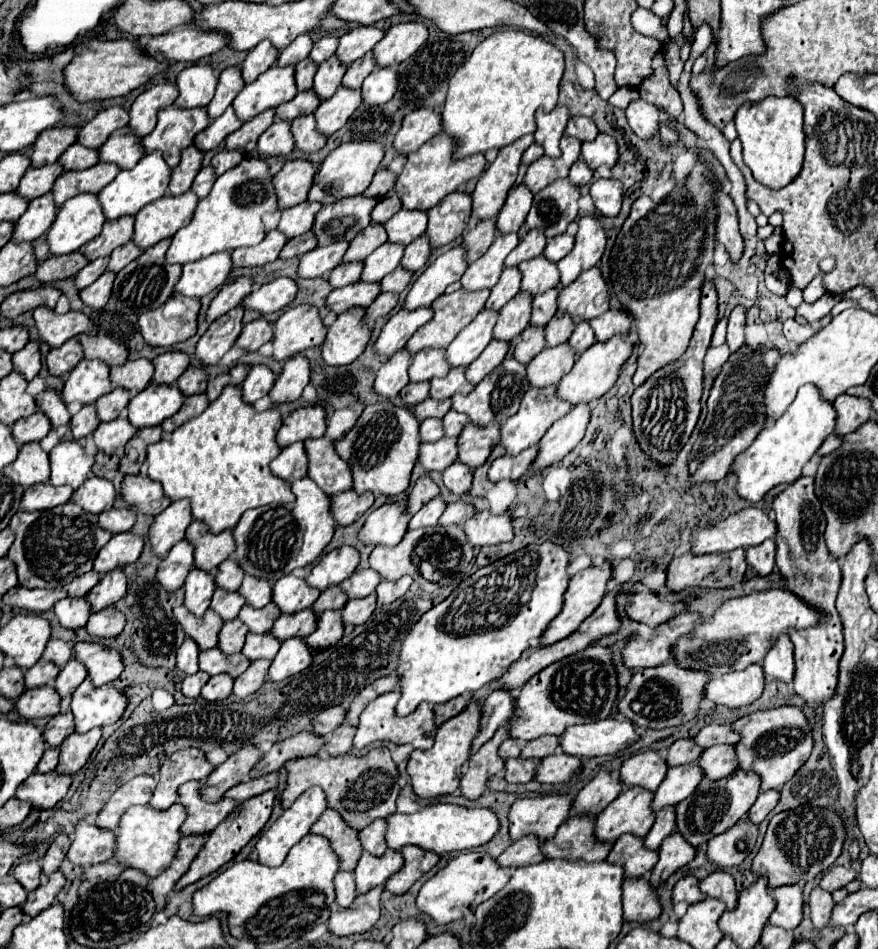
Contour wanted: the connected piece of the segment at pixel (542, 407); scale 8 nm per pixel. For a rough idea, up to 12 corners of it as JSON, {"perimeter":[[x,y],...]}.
{"perimeter":[[558,384],[532,386],[502,424],[506,454],[536,446],[572,410]]}

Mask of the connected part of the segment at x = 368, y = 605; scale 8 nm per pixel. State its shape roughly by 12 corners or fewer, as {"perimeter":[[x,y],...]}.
{"perimeter":[[374,592],[348,600],[342,608],[346,626],[364,624],[376,608]]}

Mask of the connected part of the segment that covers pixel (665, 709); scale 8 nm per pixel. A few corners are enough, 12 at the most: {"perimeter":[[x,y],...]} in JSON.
{"perimeter":[[638,670],[618,712],[642,728],[690,722],[706,672]]}

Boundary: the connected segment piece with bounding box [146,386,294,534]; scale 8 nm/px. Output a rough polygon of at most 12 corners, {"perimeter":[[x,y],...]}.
{"perimeter":[[226,386],[148,446],[146,474],[218,534],[294,500],[278,408]]}

